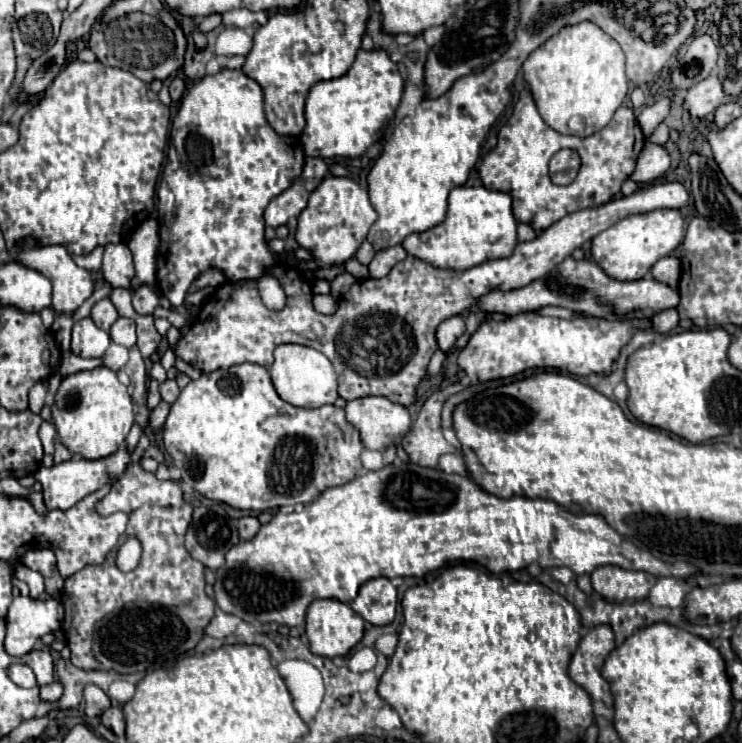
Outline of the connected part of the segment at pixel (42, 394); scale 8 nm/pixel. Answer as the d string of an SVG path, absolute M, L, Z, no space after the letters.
M41 382L29 392L29 410L33 410L33 414L39 414L45 400L47 400L47 382Z

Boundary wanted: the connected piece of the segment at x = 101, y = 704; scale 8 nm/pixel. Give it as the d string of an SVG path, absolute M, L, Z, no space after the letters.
M95 684L85 686L83 696L85 696L85 714L87 716L101 716L111 706L107 694Z

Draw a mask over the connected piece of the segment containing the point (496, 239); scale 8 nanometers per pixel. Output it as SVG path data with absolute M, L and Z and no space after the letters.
M459 186L449 192L449 206L447 206L447 216L441 224L419 232L419 234L409 234L403 240L403 248L407 250L409 256L421 258L423 262L429 262L431 266L443 268L443 270L467 270L473 268L485 260L491 258L507 258L513 248L517 246L517 222L511 212L511 196L505 192L497 190L487 190L483 186Z

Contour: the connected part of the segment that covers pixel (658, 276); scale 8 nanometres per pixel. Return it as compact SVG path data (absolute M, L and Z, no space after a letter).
M665 256L651 268L651 274L653 274L655 280L677 288L679 276L681 276L681 262L679 262L677 256Z

